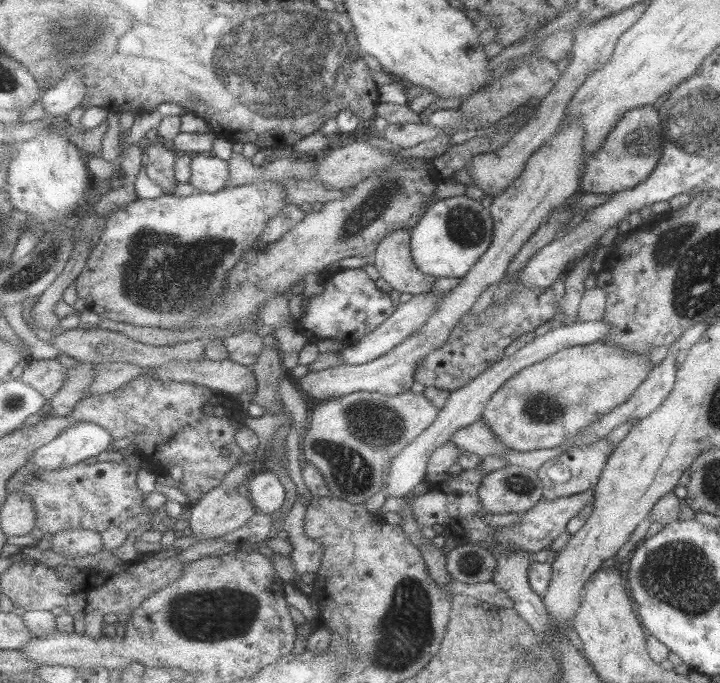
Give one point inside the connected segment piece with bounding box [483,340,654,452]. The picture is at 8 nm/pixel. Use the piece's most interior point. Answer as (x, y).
(543, 406)

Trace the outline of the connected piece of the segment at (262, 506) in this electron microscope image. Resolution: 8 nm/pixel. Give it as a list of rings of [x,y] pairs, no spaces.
[[[264,471],[256,473],[248,482],[251,493],[250,500],[260,513],[274,515],[280,511],[287,502],[287,486],[278,473]]]

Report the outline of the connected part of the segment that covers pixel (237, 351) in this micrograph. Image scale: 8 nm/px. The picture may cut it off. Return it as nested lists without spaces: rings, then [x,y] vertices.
[[[255,330],[236,333],[236,335],[228,337],[225,343],[231,355],[229,359],[248,367],[253,367],[256,362],[259,362],[260,356],[266,348],[264,337],[257,334]]]

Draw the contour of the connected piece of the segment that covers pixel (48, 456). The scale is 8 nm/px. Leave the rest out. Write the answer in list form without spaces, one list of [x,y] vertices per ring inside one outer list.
[[[86,421],[70,427],[54,442],[36,450],[30,461],[50,471],[62,470],[100,456],[112,449],[112,442],[114,435],[108,427]]]

